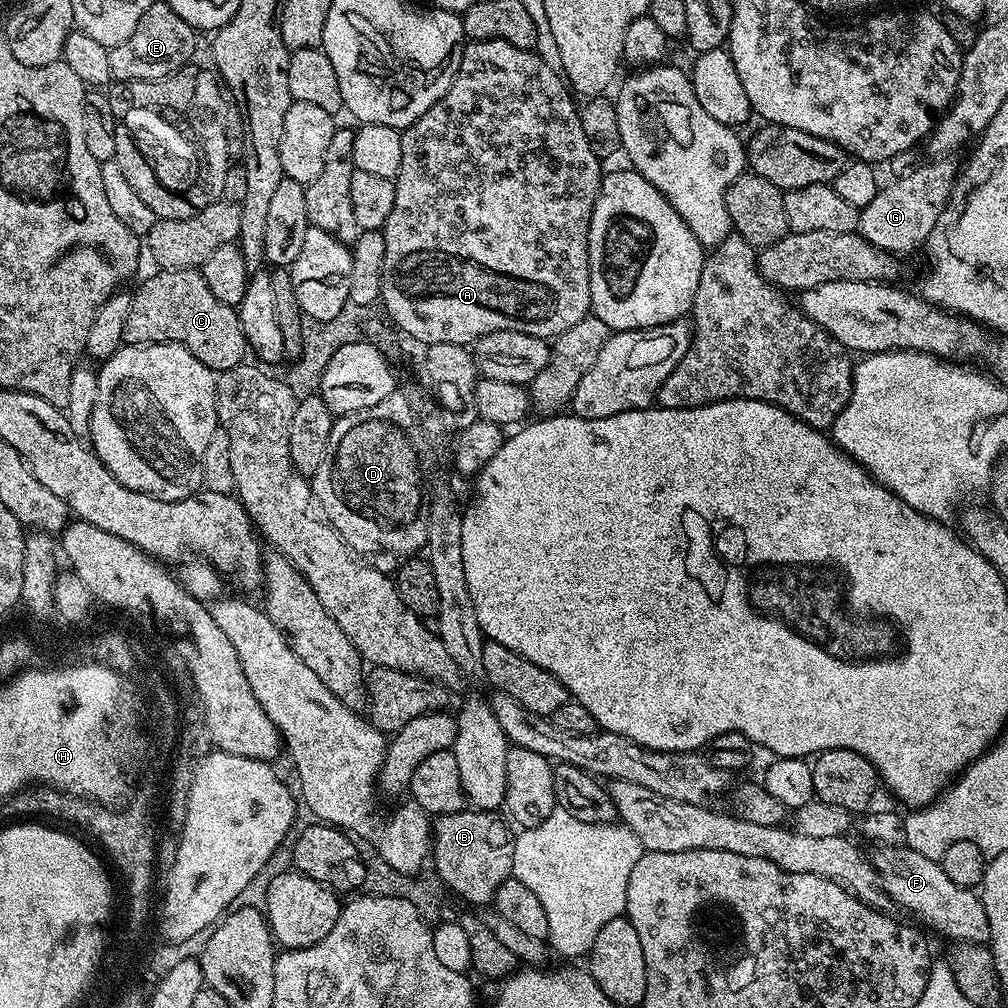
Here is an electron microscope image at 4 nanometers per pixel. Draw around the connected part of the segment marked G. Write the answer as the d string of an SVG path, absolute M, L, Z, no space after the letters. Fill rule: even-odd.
M951 155L929 159L929 164L898 177L893 184L885 183L874 194L870 206L860 209L859 235L889 254L923 249L934 230L934 222L938 222L941 208L952 197L952 188L956 185L958 164L952 159Z

